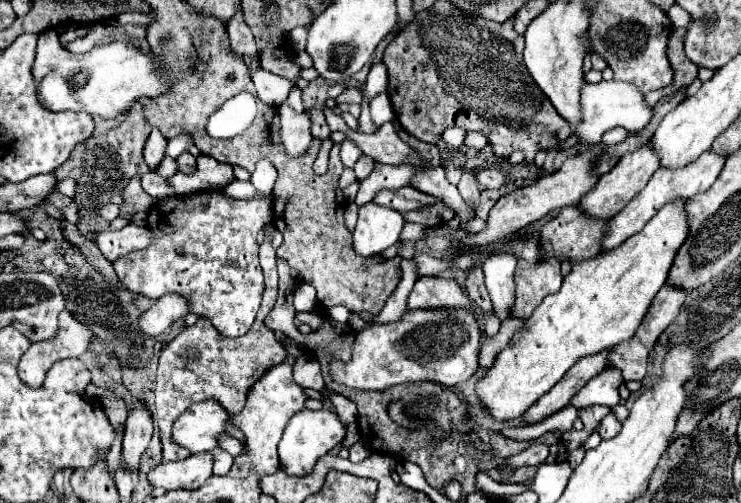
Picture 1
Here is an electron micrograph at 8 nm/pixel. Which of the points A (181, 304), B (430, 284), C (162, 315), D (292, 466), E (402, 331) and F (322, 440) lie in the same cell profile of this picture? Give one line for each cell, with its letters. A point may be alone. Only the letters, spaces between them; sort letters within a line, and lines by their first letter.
A C
B
D F
E

